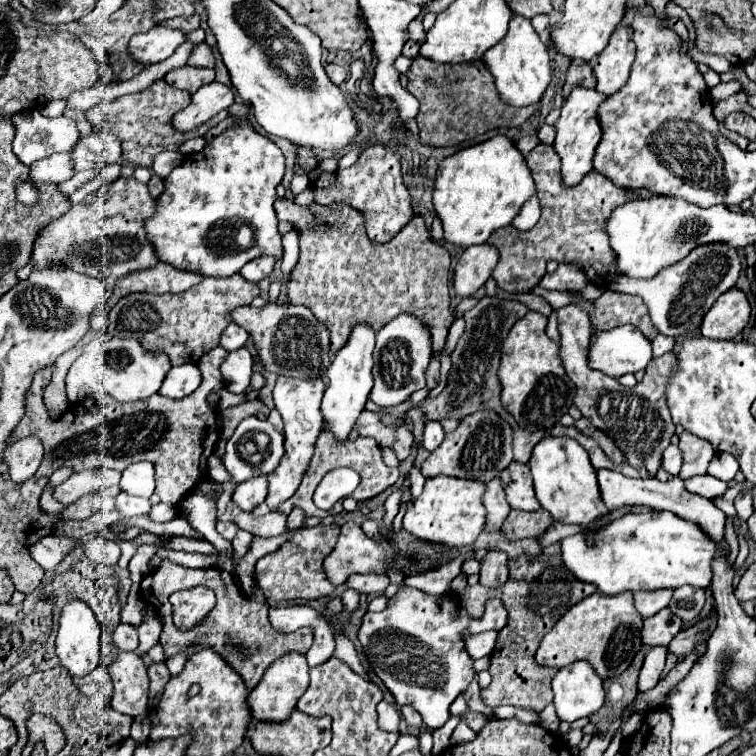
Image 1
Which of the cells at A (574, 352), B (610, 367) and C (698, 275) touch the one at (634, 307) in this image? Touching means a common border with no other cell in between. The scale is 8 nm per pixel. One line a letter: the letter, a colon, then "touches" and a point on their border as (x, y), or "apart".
A: touches (590, 322)
B: touches (624, 324)
C: touches (644, 303)

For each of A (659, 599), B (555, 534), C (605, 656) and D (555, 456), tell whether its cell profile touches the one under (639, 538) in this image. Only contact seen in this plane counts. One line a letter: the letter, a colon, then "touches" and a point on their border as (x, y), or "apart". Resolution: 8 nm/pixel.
A: touches (653, 590)
B: touches (570, 535)
C: touches (614, 594)
D: touches (591, 536)

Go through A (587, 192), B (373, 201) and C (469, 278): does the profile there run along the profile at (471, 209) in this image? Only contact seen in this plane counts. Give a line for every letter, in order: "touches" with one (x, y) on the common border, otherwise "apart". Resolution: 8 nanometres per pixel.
A: touches (530, 174)
B: apart
C: touches (475, 244)

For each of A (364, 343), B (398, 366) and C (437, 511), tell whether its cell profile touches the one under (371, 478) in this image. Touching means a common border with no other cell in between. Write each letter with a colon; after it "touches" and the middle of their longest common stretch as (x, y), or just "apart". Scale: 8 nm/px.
A: touches (333, 437)
B: apart
C: apart

